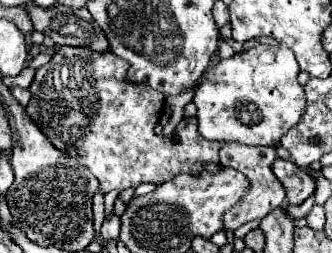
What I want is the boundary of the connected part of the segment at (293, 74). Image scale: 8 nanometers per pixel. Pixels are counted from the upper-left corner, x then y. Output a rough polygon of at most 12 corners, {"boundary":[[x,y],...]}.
{"boundary":[[285,45],[221,59],[199,79],[207,141],[277,145],[301,119]]}

